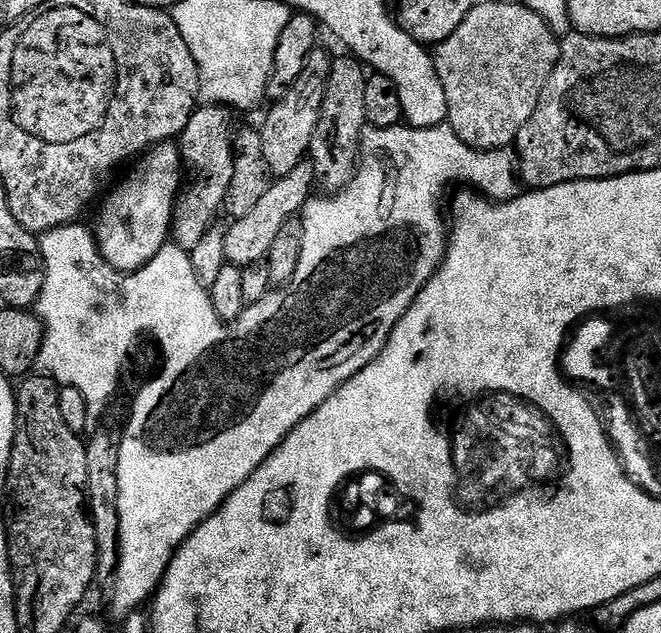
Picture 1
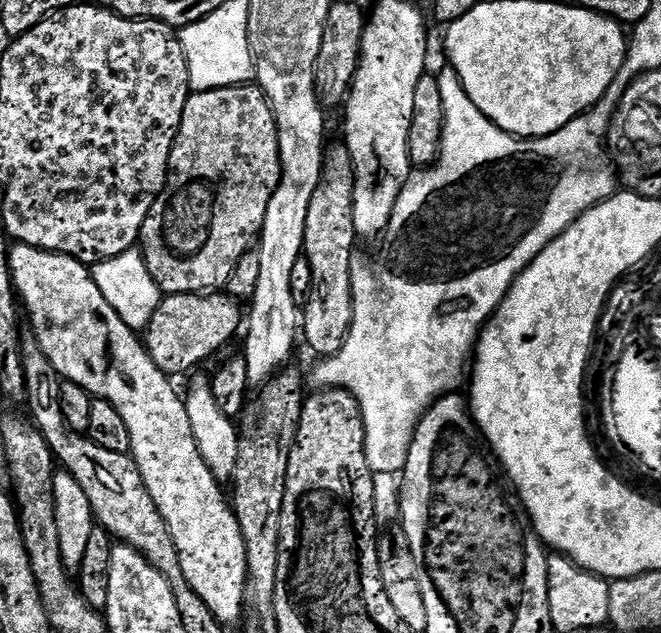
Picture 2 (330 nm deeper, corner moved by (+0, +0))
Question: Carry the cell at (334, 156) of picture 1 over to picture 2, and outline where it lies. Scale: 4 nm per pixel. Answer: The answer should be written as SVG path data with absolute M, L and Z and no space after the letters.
M343 142L329 143L324 150L324 170L322 183L314 190L314 198L310 198L310 211L306 214L306 234L304 235L304 255L306 272L312 276L312 293L308 296L308 305L302 308L302 336L317 352L317 357L333 356L344 344L352 325L352 287L350 286L350 266L354 249L358 243L352 207L354 206L354 182L356 171L352 169L352 158L348 145Z

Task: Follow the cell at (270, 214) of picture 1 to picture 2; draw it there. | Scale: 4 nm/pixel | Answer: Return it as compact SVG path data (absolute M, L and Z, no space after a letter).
M191 292L190 294L178 294L177 296L165 295L161 299L154 318L143 333L144 346L148 349L150 358L162 371L169 374L188 371L188 373L191 373L193 370L196 370L191 370L191 368L196 368L203 360L210 359L239 328L241 331L242 308L241 312L240 308L241 305L227 294L197 294Z

